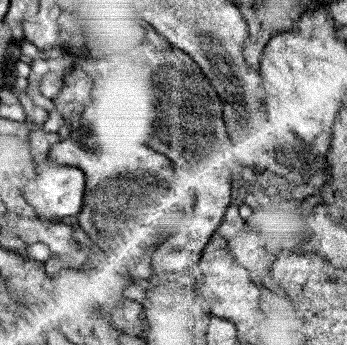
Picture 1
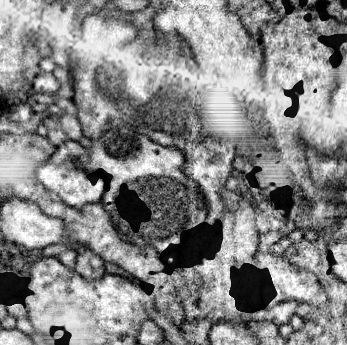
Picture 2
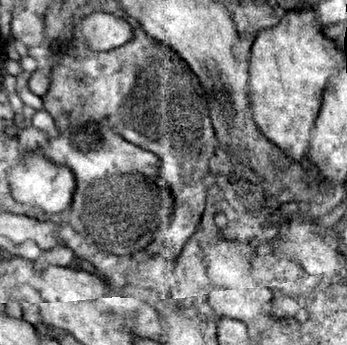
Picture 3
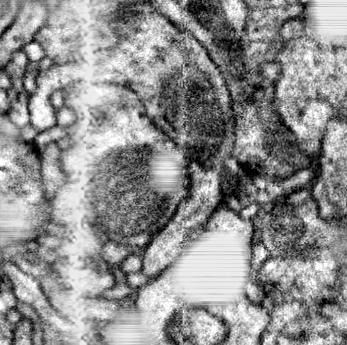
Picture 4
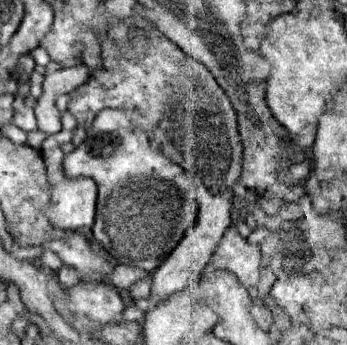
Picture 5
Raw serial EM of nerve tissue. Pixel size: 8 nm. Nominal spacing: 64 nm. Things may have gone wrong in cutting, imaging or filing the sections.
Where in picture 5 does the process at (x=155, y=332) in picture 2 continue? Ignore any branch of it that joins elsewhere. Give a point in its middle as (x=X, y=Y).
(x=123, y=336)

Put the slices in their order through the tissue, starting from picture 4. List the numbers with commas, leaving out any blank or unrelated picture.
4, 5, 1, 3, 2

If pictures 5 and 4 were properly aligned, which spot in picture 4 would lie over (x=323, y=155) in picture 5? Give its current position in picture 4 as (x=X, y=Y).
(x=330, y=160)

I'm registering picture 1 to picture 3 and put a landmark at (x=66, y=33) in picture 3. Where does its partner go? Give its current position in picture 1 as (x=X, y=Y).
(x=78, y=35)

